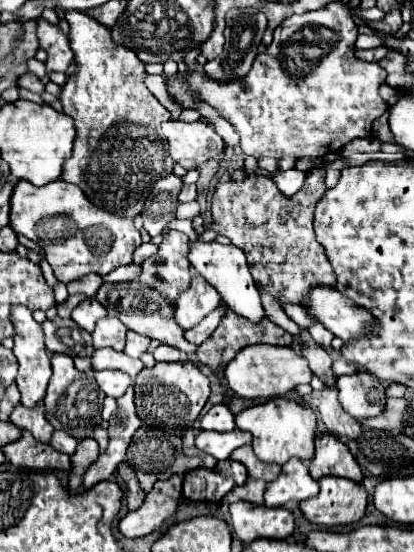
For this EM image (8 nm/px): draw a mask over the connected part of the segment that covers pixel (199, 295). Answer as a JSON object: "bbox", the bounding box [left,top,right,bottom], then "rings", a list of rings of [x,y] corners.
{"bbox":[174,274,222,330],"rings":[[[194,274],[188,292],[182,292],[180,300],[176,300],[174,318],[184,330],[188,330],[196,326],[206,314],[216,310],[220,302],[222,298],[216,288],[212,288],[212,284],[208,284],[200,274]]]}

